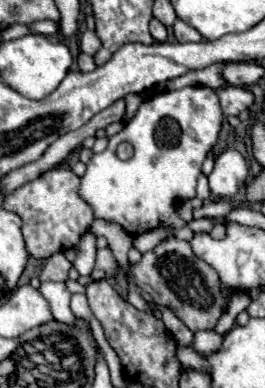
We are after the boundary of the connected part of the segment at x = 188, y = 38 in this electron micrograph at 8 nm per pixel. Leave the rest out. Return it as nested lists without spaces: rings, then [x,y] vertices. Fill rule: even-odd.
[[[176,20],[174,24],[174,36],[178,42],[200,42],[202,36],[198,34],[198,30],[194,30],[192,26],[184,24],[182,20]]]

